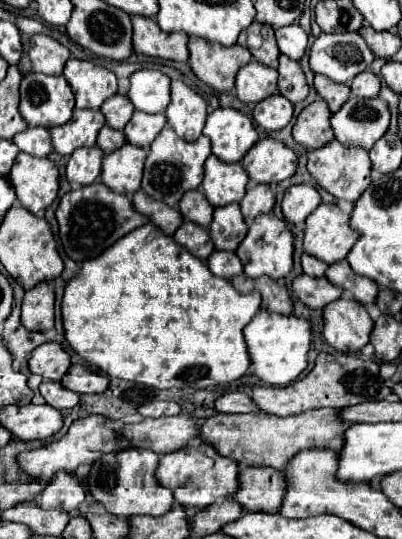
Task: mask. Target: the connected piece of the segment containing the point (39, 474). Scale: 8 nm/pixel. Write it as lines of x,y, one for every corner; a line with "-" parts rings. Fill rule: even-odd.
87,416
87,418
75,420
69,426
67,434
63,434
59,440
53,440
51,444
41,446
37,450
29,450
29,452
17,454
19,470
25,472
33,480
39,480
39,482
47,484
47,480
51,480
51,476
55,476
55,472
59,472
59,470
73,472
81,464
93,464
103,452
115,450
117,432
105,428
105,420
107,418
103,418
103,416

